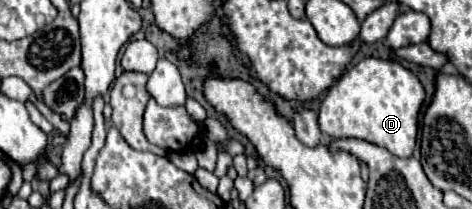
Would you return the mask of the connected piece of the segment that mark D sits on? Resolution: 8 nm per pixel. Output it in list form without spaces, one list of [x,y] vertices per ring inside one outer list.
[[[368,57],[348,69],[326,91],[318,111],[318,125],[324,137],[362,139],[388,149],[396,157],[410,157],[416,147],[422,101],[424,87],[412,71],[392,61]]]

